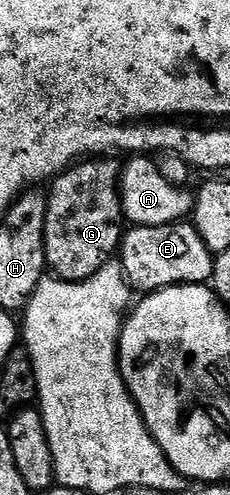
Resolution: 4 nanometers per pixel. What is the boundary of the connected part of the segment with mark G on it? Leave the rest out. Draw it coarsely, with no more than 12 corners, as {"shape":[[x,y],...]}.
{"shape":[[118,159],[50,181],[47,267],[93,278],[125,235]]}

